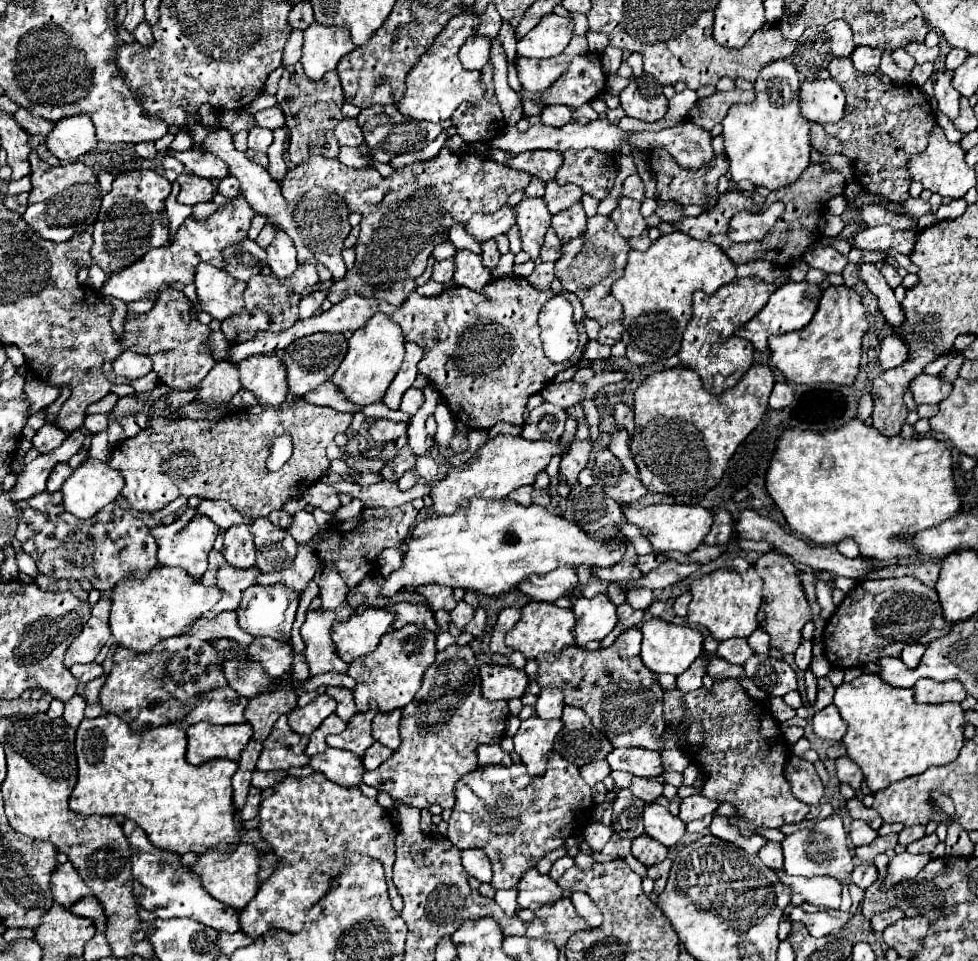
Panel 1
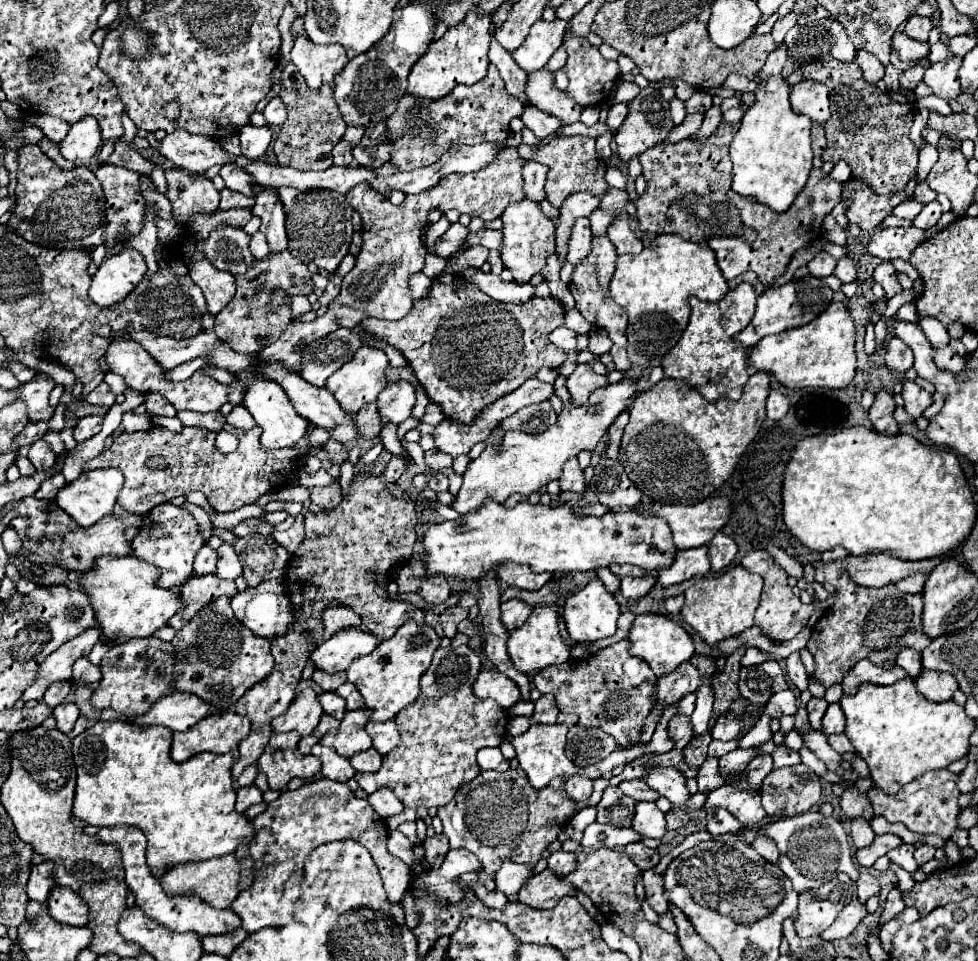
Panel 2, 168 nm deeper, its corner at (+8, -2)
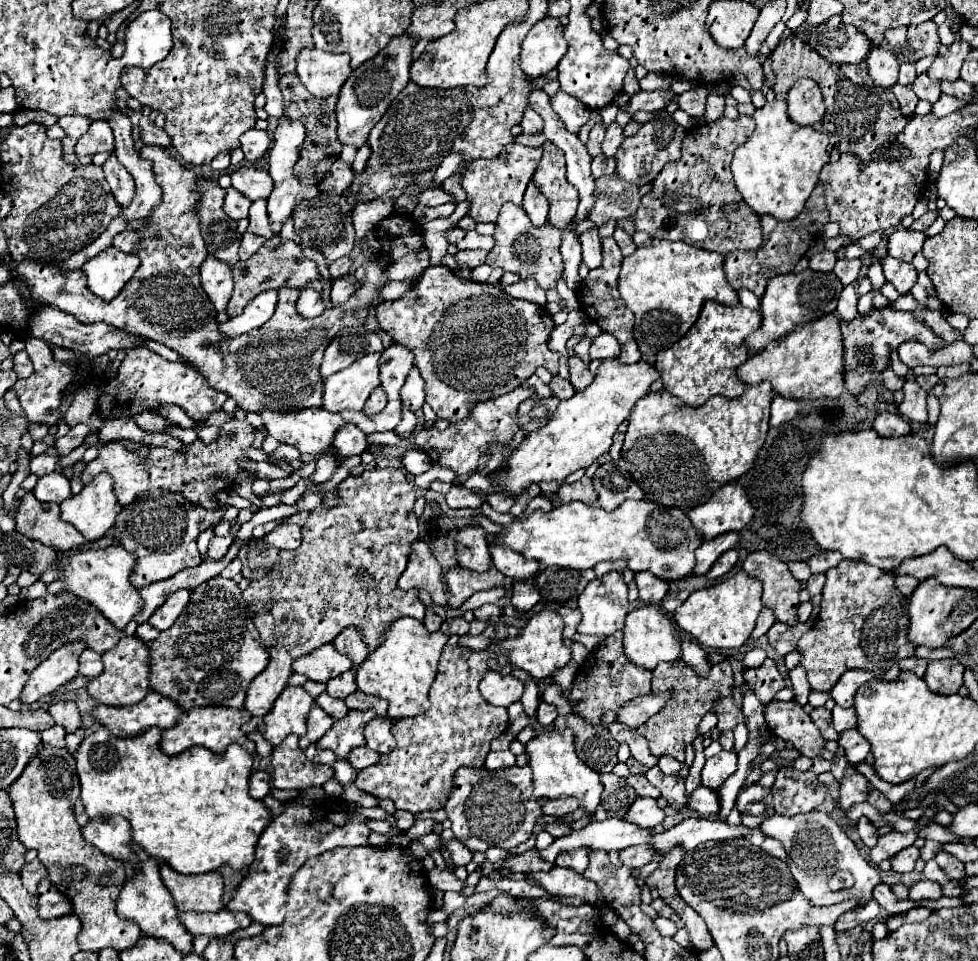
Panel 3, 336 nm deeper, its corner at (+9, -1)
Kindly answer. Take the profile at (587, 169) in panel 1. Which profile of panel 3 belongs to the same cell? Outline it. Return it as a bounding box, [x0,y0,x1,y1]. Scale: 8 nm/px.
[534,141,578,229]

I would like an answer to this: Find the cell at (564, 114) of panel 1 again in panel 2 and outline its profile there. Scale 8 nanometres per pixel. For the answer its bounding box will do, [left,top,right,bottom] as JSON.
[521,106,561,138]

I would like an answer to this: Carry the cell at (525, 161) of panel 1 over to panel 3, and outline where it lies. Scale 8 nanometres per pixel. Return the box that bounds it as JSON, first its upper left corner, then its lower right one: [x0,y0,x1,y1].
[522,181,548,225]

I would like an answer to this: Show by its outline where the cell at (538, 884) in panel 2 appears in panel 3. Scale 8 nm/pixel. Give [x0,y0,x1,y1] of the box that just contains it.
[532,867,596,905]

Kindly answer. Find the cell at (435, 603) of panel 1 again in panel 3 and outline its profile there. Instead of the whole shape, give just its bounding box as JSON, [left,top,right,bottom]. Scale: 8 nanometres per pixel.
[398,541,446,605]

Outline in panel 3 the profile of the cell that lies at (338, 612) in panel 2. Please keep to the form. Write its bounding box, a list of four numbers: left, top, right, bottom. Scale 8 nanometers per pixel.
[334,627,368,667]

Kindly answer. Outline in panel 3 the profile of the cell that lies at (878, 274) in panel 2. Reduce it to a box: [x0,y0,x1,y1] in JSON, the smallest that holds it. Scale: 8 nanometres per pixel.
[882,257,918,295]

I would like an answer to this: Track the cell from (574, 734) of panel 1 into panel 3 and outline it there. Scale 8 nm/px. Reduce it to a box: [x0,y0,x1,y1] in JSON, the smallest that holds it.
[576,723,618,773]

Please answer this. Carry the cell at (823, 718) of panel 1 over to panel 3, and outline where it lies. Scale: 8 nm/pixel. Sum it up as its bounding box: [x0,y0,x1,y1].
[832,707,858,733]

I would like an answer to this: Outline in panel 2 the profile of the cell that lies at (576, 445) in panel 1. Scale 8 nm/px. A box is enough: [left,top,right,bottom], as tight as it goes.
[559,458,585,492]

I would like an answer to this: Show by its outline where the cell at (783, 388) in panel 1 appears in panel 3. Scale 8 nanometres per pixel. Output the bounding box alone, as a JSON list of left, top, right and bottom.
[770,395,798,427]

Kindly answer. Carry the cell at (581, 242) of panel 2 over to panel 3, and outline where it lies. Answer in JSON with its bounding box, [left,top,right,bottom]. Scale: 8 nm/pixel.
[580,229,602,269]

